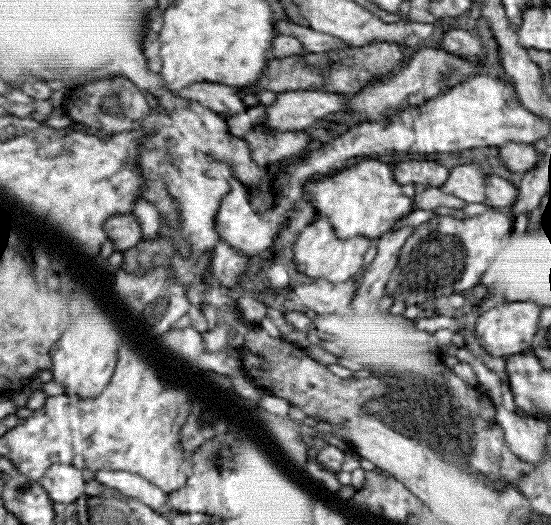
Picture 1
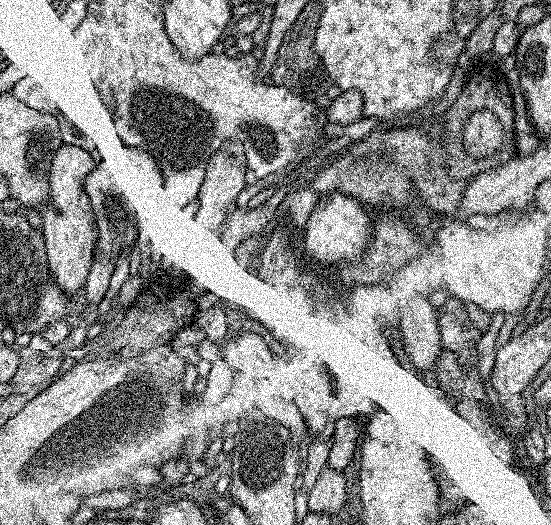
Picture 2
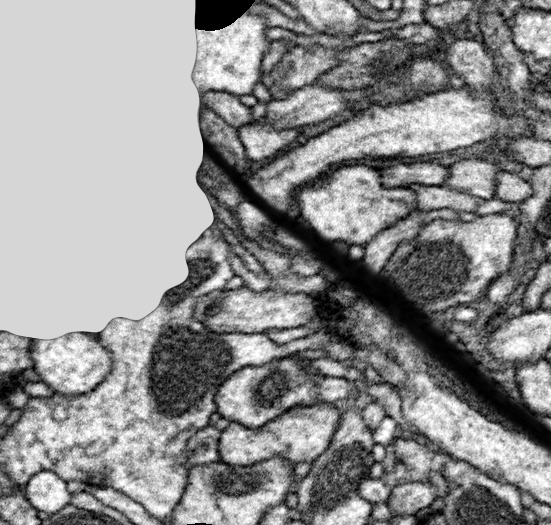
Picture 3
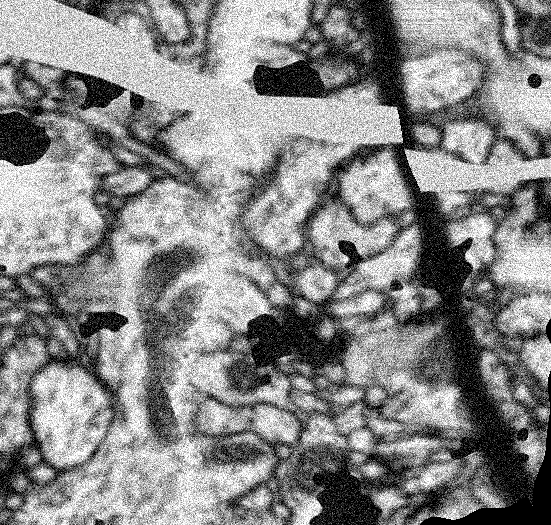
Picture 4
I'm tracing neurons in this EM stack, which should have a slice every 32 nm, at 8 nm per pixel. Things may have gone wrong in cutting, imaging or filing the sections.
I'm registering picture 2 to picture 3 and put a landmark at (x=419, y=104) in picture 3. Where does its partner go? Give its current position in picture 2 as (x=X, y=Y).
(x=424, y=464)

